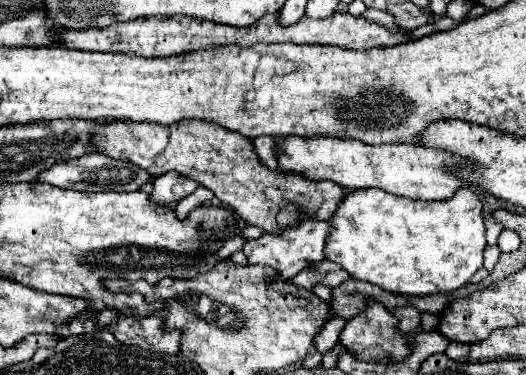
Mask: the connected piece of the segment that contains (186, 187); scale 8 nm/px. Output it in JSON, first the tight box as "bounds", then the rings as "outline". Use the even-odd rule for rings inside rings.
{"bounds":[151,172,199,206],"outline":[[[167,172],[165,176],[159,176],[153,186],[155,190],[151,194],[151,200],[169,206],[193,194],[199,184],[195,184],[195,180],[187,180],[187,176],[179,176],[179,172]]]}

